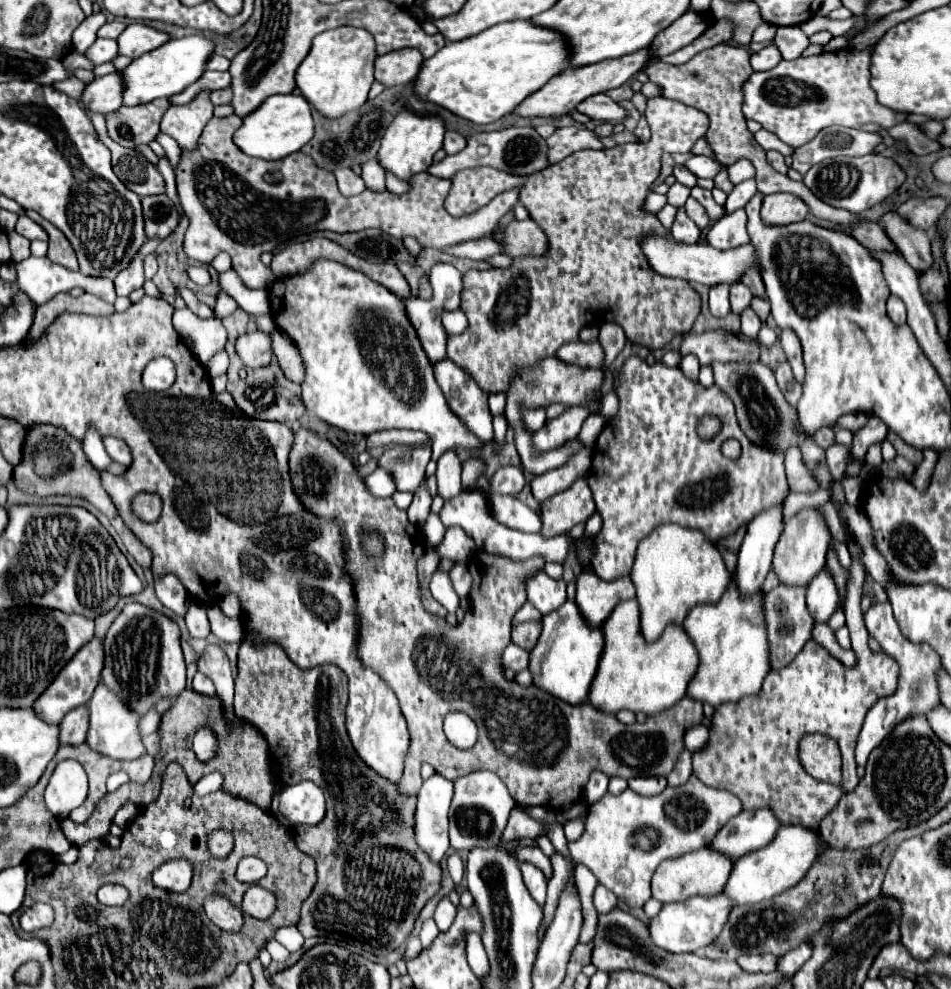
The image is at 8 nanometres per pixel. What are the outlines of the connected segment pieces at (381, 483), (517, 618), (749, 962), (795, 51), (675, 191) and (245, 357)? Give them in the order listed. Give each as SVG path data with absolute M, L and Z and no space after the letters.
M378 467L372 475L368 475L368 477L364 479L368 491L370 491L374 497L390 497L390 495L396 491L394 481L390 481L392 477L386 475L386 473L388 473L388 471L384 471L384 469Z
M526 603L512 619L512 625L518 625L518 623L524 623L524 621L538 621L542 615L538 609L534 609L530 603Z
M764 953L764 955L742 955L738 959L738 965L748 973L770 973L770 971L776 971L778 959L780 959L780 955L774 957L770 953Z
M794 25L794 27L778 27L776 45L778 45L784 59L796 59L810 45L810 39L804 35L804 31L798 25Z
M678 181L668 189L668 203L674 205L674 207L684 205L688 197L690 197L690 187L686 187L686 185L678 183Z
M250 331L236 339L236 355L244 361L246 367L264 367L270 363L272 339L264 331Z

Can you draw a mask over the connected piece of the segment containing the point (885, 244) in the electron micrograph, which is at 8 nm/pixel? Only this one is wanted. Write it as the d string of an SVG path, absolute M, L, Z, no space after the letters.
M722 43L722 45L710 47L702 53L696 53L690 61L686 61L684 65L676 65L676 67L656 59L646 67L646 73L650 75L650 81L654 81L662 87L664 97L680 101L684 105L692 105L710 117L710 129L704 135L704 139L712 147L718 161L722 161L724 165L732 165L740 157L746 157L754 163L756 183L758 183L758 191L762 195L792 193L792 195L800 197L810 207L810 213L816 215L818 219L828 219L828 221L834 221L838 225L848 225L852 229L852 237L856 241L860 241L866 249L872 249L872 251L894 251L896 249L878 223L868 221L868 219L860 219L856 213L850 213L846 209L830 207L824 201L820 201L802 181L792 181L788 175L782 175L782 173L770 169L770 163L766 161L766 151L758 145L758 141L754 139L754 133L748 131L746 117L742 113L742 83L752 73L750 53L746 49Z

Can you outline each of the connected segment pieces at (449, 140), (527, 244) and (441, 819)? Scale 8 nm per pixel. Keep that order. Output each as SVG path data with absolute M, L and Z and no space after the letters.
M448 131L444 137L444 151L448 155L456 155L460 153L460 149L466 145L466 139L462 135L458 135L456 131Z
M532 219L528 221L512 221L504 227L504 245L506 253L512 257L542 257L548 253L548 241L546 233L538 225L534 225Z
M434 773L422 783L418 793L416 813L414 813L414 839L432 863L438 863L450 843L448 843L448 807L452 801L452 783Z

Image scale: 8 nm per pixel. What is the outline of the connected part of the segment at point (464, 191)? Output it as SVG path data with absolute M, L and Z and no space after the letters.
M492 167L464 169L452 179L452 189L446 199L446 211L454 217L474 213L490 203L498 193L522 183L524 179L510 177Z

